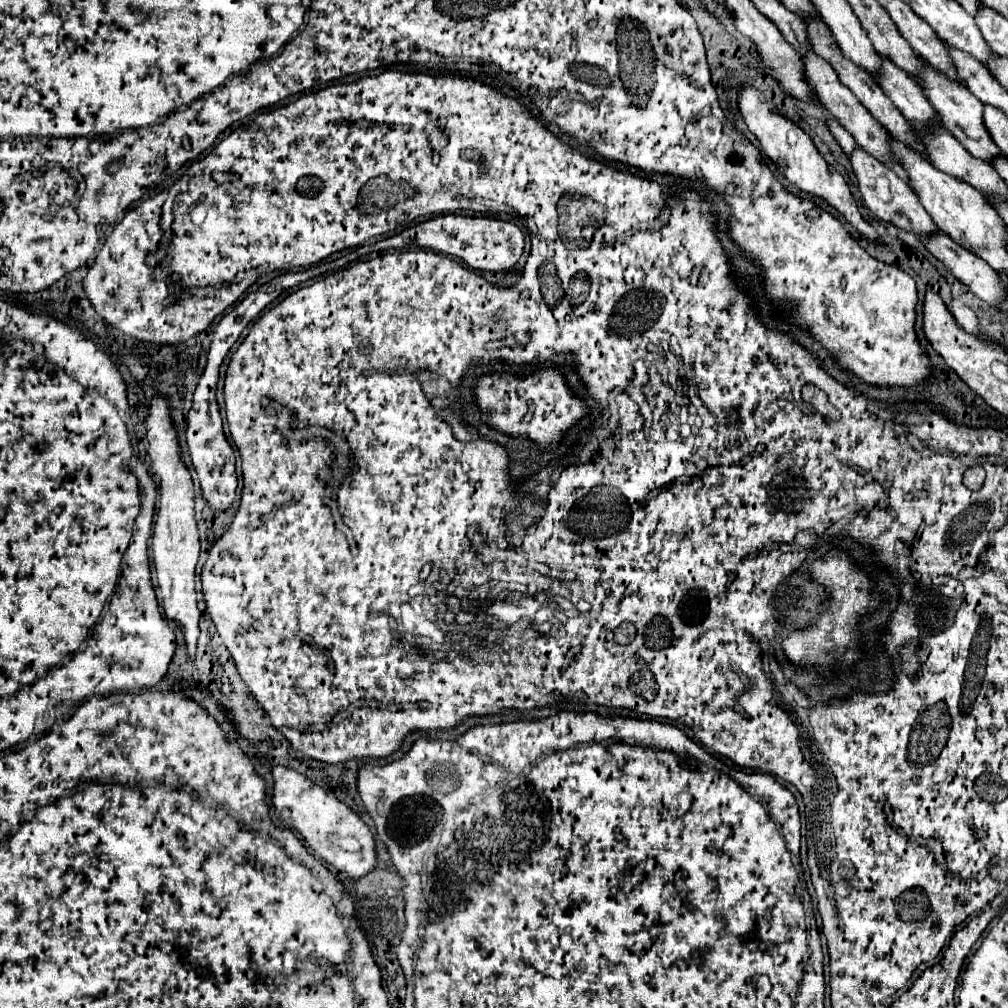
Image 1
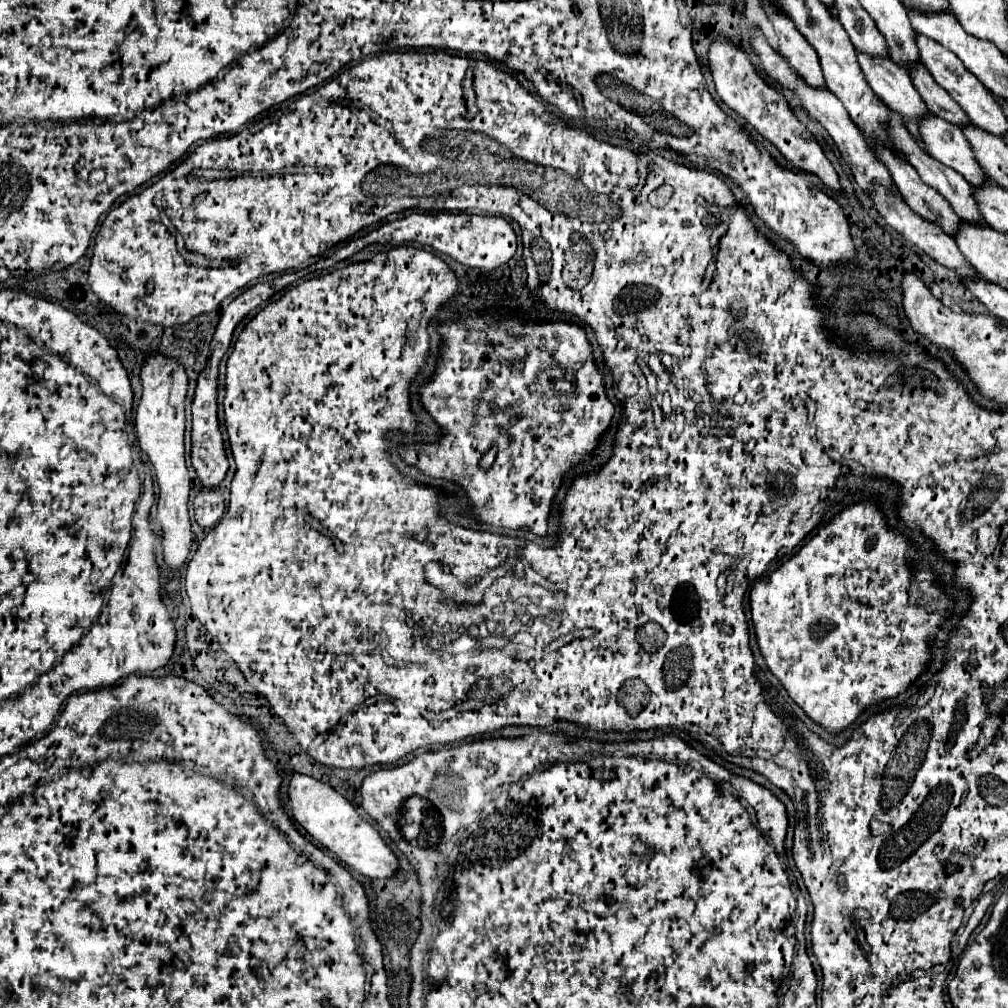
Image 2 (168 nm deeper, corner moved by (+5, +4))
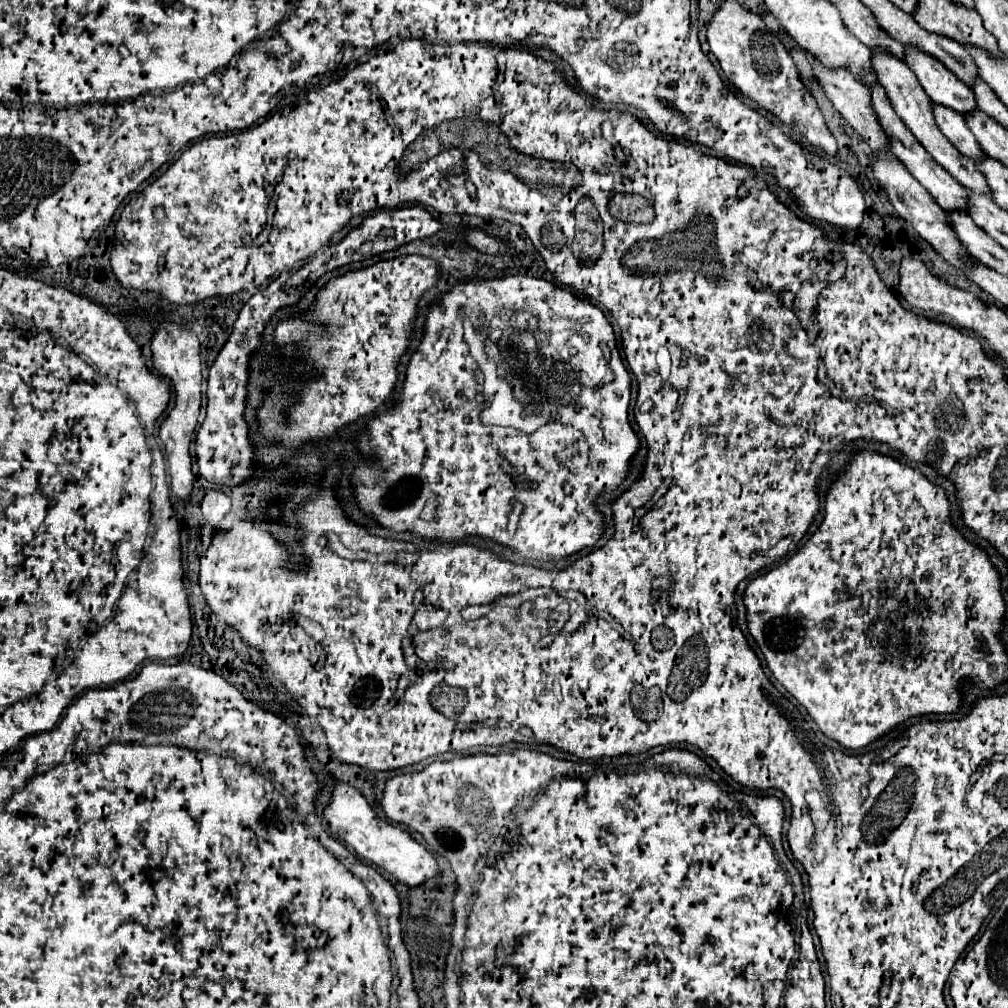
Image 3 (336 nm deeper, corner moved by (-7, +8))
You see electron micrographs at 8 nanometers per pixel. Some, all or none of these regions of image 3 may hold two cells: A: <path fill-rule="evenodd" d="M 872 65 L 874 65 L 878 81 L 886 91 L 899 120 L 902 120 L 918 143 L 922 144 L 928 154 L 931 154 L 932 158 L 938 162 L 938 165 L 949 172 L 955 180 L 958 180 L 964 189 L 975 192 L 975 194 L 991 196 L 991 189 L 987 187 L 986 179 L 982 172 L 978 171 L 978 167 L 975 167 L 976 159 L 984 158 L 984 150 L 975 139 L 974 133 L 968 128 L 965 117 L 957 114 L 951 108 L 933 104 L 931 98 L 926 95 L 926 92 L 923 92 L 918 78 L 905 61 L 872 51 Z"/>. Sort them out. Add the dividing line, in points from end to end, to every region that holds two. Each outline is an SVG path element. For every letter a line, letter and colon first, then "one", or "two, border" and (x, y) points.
A: two, border (933, 104), (931, 106), (933, 118), (941, 133), (963, 155), (970, 157), (974, 161)

